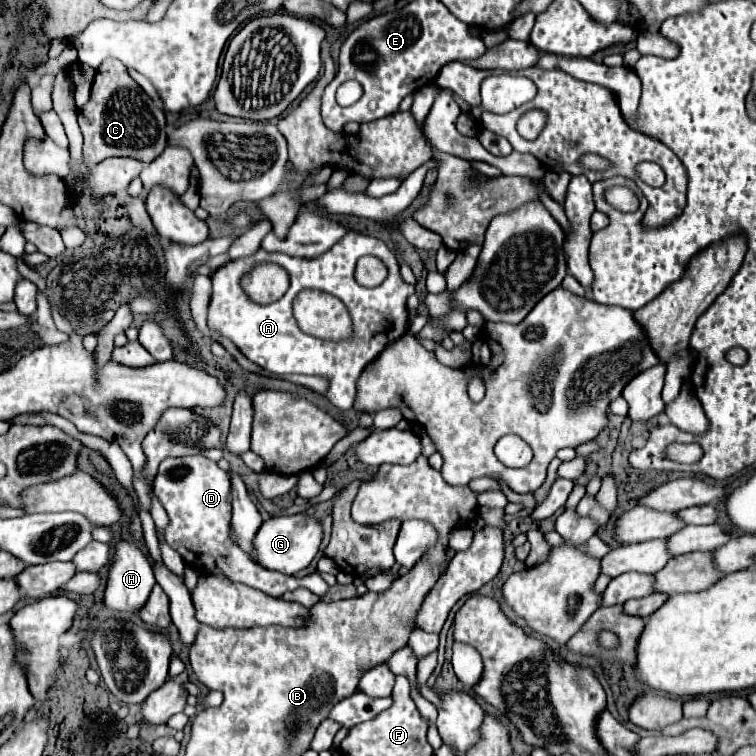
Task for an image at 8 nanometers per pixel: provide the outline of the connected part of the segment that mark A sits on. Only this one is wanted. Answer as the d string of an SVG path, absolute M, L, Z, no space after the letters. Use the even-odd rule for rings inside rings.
M348 232L340 242L336 242L336 246L332 246L326 254L320 254L316 258L292 258L288 254L268 253L260 248L252 256L230 260L218 270L212 270L210 280L212 298L208 306L208 328L232 340L250 362L258 364L260 368L272 374L312 374L326 378L328 390L324 392L324 398L338 410L352 408L352 402L356 398L356 378L360 376L360 372L374 358L378 358L386 346L400 340L408 332L410 324L406 298L414 294L414 286L408 286L400 278L398 260L382 240L358 232ZM366 254L380 258L388 268L388 276L380 284L380 288L364 288L354 278L358 258ZM265 261L276 262L288 270L290 288L278 302L262 306L252 304L252 300L246 298L246 294L240 290L240 276L244 272L250 272L256 264ZM306 288L322 290L340 298L352 314L352 320L356 320L356 334L360 336L360 340L330 342L304 334L292 314L292 302Z

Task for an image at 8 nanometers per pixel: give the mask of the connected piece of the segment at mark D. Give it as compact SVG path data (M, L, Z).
M198 454L192 458L166 458L158 474L154 478L154 494L164 506L170 524L166 528L166 544L174 548L182 560L192 566L200 574L222 574L232 582L242 582L250 588L255 588L282 596L286 590L308 588L310 592L322 596L328 590L328 584L320 578L320 574L310 574L306 578L288 576L274 570L264 570L254 564L238 546L232 544L230 538L230 518L232 518L232 482L230 472L222 470L214 460Z

